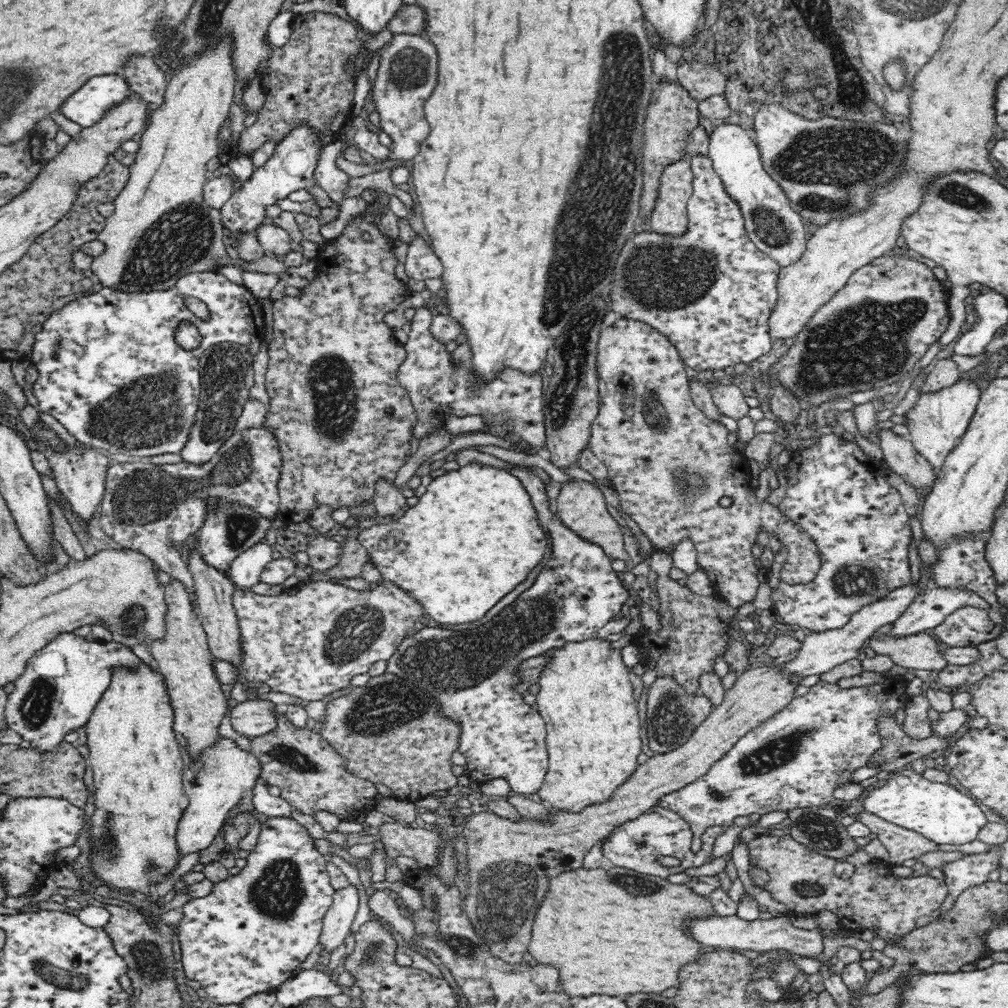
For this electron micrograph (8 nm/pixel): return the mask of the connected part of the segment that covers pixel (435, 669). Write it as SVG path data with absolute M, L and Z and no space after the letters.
M515 469L511 472L522 480L532 496L534 508L538 510L538 520L542 532L552 539L552 557L538 575L532 588L522 592L514 604L504 608L492 622L474 630L440 630L440 626L430 625L406 637L397 651L387 660L387 672L410 681L422 691L440 701L442 713L460 723L461 734L459 751L466 757L465 770L474 785L492 778L505 778L511 792L534 794L540 790L548 770L548 751L545 747L546 728L542 716L523 702L523 696L513 692L511 687L521 683L515 676L519 665L526 658L544 655L544 652L559 648L566 643L588 640L597 635L598 630L625 612L625 602L629 598L627 585L612 569L614 558L608 556L599 544L582 538L578 532L568 528L557 511L550 509L550 498L544 483L532 469Z

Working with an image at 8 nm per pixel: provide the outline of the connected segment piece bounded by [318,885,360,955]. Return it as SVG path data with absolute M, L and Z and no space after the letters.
M352 885L333 894L332 906L324 915L318 951L324 955L336 951L346 940L358 910L358 890Z

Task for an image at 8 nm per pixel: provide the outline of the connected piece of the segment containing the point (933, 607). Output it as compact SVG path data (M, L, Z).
M932 586L908 604L904 614L891 624L888 635L902 638L936 628L946 616L962 606L986 609L989 604L976 593L964 589Z

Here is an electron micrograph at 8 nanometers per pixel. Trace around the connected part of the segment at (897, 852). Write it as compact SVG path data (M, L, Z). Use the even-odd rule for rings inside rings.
M858 812L853 814L855 822L860 822L870 829L871 833L877 834L878 840L887 848L890 853L888 864L892 867L900 865L908 858L916 858L924 852L934 852L938 846L932 840L924 836L902 828L896 824L891 824L874 814L868 812Z

